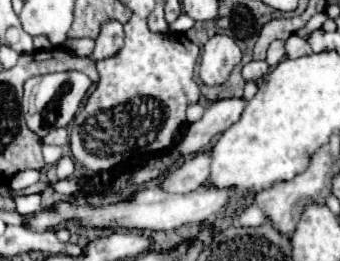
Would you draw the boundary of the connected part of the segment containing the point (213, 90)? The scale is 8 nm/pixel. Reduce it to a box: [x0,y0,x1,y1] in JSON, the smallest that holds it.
[203,69,245,101]

